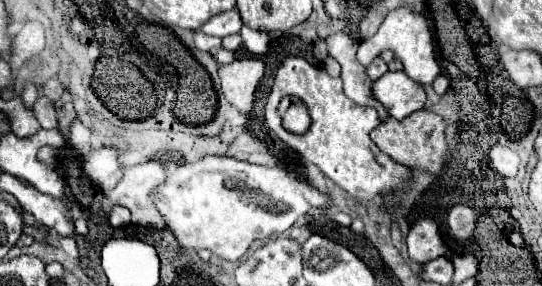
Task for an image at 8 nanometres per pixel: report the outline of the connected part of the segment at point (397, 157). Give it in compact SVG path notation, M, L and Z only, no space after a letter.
M431 110L413 112L413 114L409 114L409 118L403 118L403 120L389 118L389 120L381 122L371 132L371 140L377 144L377 148L381 152L391 156L395 162L399 162L403 166L421 168L421 170L427 170L427 172L433 172L433 174L437 174L441 170L443 154L447 150L445 122L443 122L443 118L439 114L435 114Z

